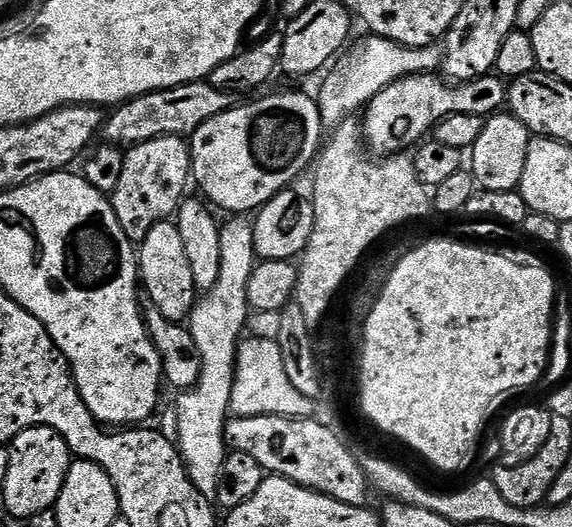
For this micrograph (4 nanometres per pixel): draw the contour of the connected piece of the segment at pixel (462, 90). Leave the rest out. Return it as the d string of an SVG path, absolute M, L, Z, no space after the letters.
M435 72L399 77L394 83L378 91L378 95L374 95L374 99L363 110L362 137L367 148L377 158L400 155L408 151L408 148L411 150L419 146L442 119L459 113L487 119L493 113L501 112L507 99L506 81L499 75L479 77L463 83L449 83Z

